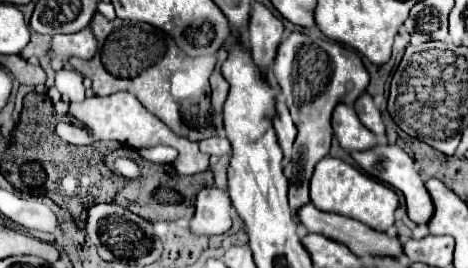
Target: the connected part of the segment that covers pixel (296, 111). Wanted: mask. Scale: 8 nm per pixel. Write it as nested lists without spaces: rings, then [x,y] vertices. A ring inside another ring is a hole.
[[[291,32],[279,46],[277,46],[277,54],[275,54],[275,60],[271,64],[271,74],[275,74],[285,98],[287,98],[287,106],[291,110],[291,116],[295,120],[295,126],[299,130],[297,134],[297,140],[293,144],[293,158],[291,162],[285,166],[285,176],[289,178],[289,206],[291,206],[291,212],[293,216],[297,216],[299,208],[309,204],[309,178],[313,174],[313,168],[315,164],[327,156],[329,152],[329,144],[331,144],[331,136],[333,136],[333,130],[331,130],[331,114],[333,114],[333,108],[337,106],[337,102],[345,102],[345,104],[353,104],[357,100],[357,96],[361,96],[361,92],[365,92],[367,84],[369,84],[369,72],[365,70],[361,58],[347,48],[347,52],[343,54],[341,52],[343,46],[337,44],[337,42],[329,42],[325,38],[311,38],[303,32]]]

